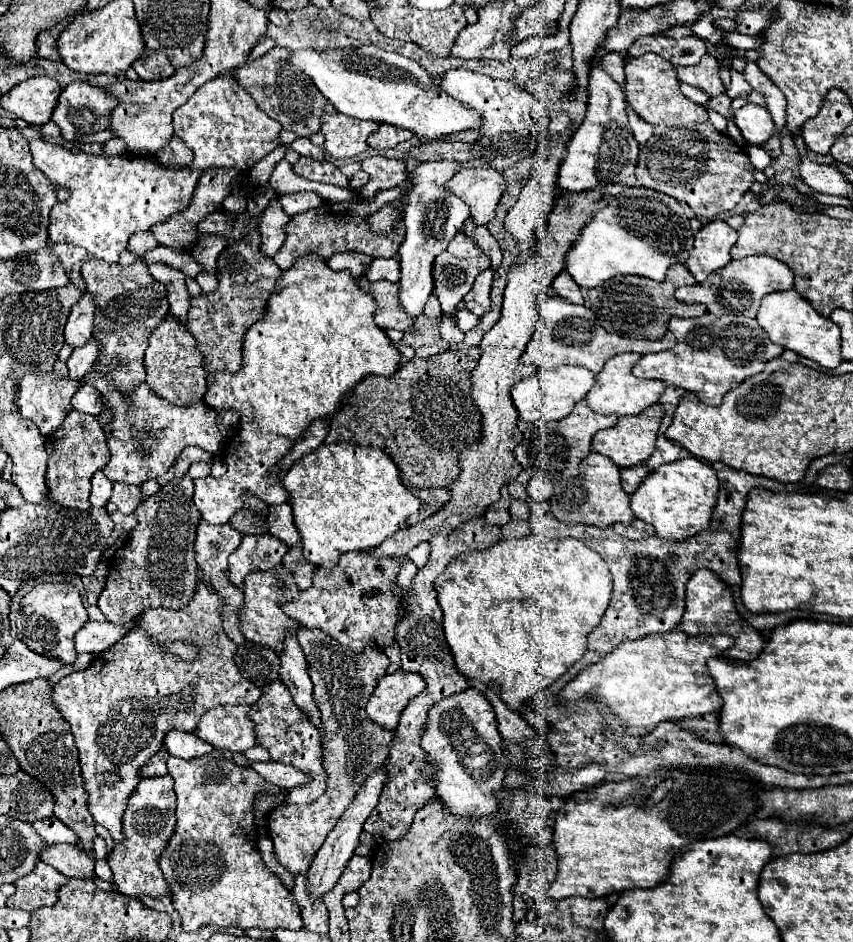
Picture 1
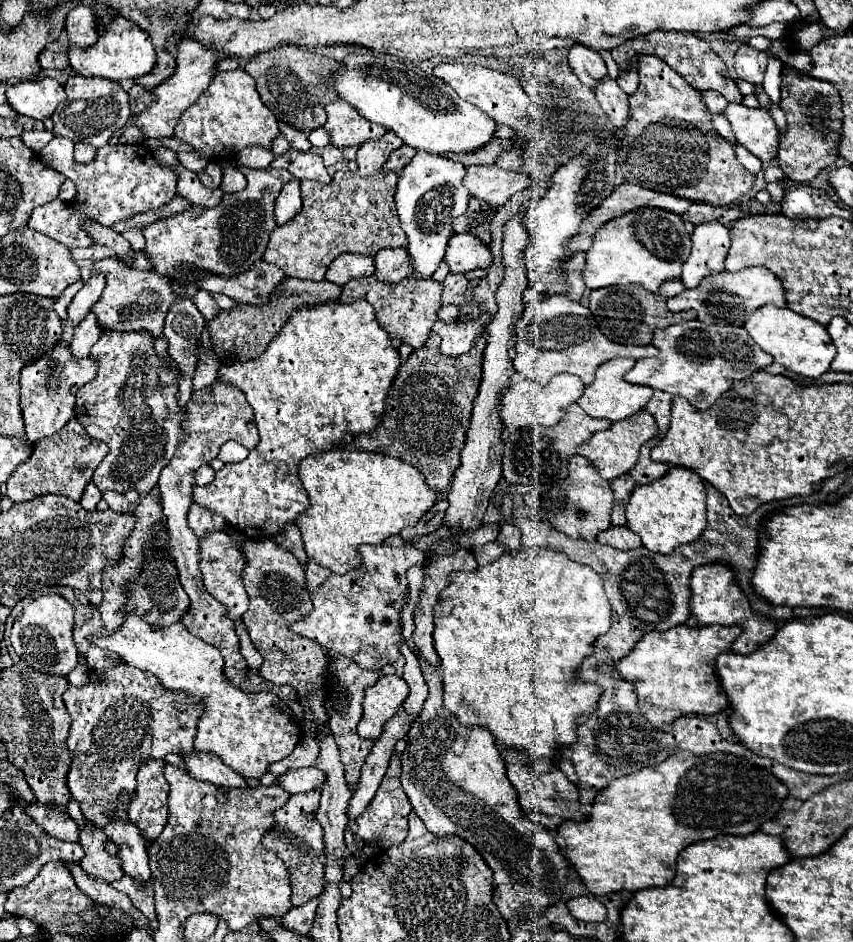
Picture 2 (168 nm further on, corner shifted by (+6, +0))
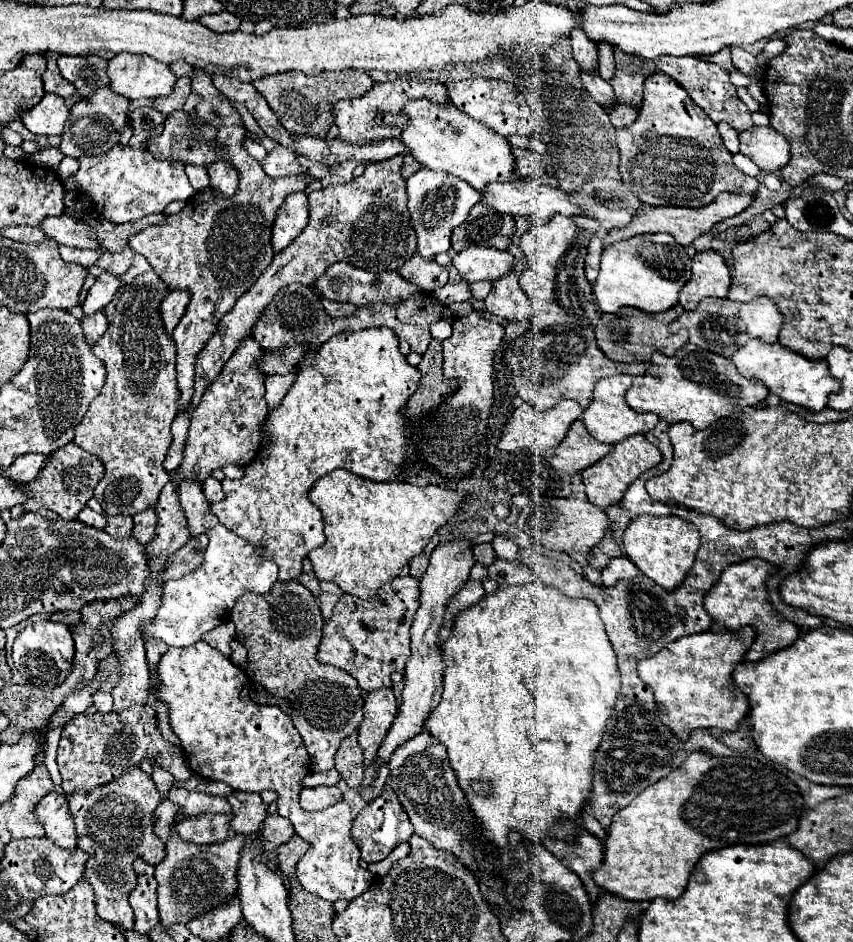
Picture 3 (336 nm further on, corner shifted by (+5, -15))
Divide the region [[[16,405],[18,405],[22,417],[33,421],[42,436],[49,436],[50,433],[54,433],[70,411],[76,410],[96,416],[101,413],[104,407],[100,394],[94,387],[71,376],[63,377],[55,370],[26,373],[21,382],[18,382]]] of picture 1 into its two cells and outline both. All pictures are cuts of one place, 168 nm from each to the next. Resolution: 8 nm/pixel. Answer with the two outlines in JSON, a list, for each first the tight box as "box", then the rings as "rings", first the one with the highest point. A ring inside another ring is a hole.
[{"box":[16,370,82,436],"rings":[[[55,370],[26,373],[21,382],[18,382],[16,405],[18,405],[22,417],[33,421],[42,436],[49,436],[50,433],[54,433],[61,426],[67,414],[74,410],[72,398],[76,391],[80,390],[82,382],[82,380],[77,380],[71,376],[63,377]]]},{"box":[72,381,104,416],"rings":[[[83,381],[80,390],[73,395],[72,407],[76,411],[96,416],[101,413],[104,405],[99,392]]]}]

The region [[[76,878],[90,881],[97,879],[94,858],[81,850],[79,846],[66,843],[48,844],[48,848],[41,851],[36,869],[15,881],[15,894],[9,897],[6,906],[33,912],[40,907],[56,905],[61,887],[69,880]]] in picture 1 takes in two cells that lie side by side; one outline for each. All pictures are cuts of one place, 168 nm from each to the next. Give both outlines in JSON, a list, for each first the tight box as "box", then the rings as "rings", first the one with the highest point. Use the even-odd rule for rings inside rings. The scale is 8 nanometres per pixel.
[{"box":[40,843,97,881],"rings":[[[66,843],[48,844],[48,848],[41,851],[40,861],[54,867],[69,880],[78,878],[95,881],[97,879],[94,858],[79,846]]]},{"box":[6,861,69,912],"rings":[[[38,861],[33,872],[15,881],[15,894],[9,897],[6,906],[33,912],[40,907],[56,905],[59,890],[66,882],[69,878],[63,873]]]}]

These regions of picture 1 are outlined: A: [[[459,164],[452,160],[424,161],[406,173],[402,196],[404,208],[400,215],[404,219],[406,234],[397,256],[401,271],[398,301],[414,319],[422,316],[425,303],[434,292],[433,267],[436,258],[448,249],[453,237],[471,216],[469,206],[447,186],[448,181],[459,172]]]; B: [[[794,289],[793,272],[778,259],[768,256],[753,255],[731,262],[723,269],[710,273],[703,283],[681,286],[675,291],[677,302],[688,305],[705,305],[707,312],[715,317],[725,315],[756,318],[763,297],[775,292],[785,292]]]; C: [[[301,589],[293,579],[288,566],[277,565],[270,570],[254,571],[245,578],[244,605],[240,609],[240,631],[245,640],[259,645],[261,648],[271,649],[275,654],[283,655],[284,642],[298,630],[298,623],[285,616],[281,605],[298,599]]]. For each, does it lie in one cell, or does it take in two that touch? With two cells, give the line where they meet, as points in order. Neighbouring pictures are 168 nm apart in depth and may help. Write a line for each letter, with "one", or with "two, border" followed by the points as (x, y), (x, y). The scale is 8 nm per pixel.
A: one
B: one
C: one

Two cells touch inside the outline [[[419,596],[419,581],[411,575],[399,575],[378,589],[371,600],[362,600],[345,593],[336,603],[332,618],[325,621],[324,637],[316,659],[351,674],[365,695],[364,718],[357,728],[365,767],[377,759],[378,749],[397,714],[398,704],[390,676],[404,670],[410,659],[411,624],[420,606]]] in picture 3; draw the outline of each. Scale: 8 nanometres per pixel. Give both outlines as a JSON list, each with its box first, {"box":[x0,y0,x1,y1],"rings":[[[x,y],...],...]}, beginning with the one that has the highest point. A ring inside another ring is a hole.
[{"box":[316,575,420,693],"rings":[[[411,575],[393,578],[371,600],[345,593],[336,603],[332,618],[325,621],[316,659],[351,674],[364,693],[393,689],[391,674],[404,670],[410,659],[411,624],[420,606],[419,596],[419,581]]]},{"box":[357,688,398,767],"rings":[[[390,688],[364,693],[364,695],[364,718],[357,732],[366,767],[377,759],[378,749],[388,735],[397,714],[398,704],[394,691]]]}]

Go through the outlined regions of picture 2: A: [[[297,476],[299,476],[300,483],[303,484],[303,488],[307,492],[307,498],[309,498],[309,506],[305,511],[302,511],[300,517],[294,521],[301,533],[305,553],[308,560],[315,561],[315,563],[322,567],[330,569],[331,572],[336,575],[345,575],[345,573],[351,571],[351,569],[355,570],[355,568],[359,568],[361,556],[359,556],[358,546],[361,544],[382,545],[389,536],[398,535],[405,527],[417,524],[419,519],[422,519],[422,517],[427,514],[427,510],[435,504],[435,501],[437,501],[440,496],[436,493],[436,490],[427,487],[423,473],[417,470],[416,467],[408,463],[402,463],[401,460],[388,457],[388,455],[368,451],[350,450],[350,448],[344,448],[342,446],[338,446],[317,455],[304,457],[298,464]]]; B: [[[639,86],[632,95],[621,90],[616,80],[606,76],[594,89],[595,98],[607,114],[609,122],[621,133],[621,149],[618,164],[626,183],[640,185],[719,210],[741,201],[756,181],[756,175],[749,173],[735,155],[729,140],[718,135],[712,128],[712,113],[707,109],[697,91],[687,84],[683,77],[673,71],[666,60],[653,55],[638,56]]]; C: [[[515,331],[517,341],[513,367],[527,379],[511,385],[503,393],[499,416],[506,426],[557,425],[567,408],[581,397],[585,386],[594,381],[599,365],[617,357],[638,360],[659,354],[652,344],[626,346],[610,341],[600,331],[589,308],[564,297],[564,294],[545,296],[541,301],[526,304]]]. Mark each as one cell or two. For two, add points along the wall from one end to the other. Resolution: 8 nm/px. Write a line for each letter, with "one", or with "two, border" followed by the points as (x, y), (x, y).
A: one
B: two, border (628, 96), (629, 120), (620, 132)
C: two, border (527, 379), (530, 378), (543, 385), (556, 373), (565, 371), (575, 374), (585, 385)

